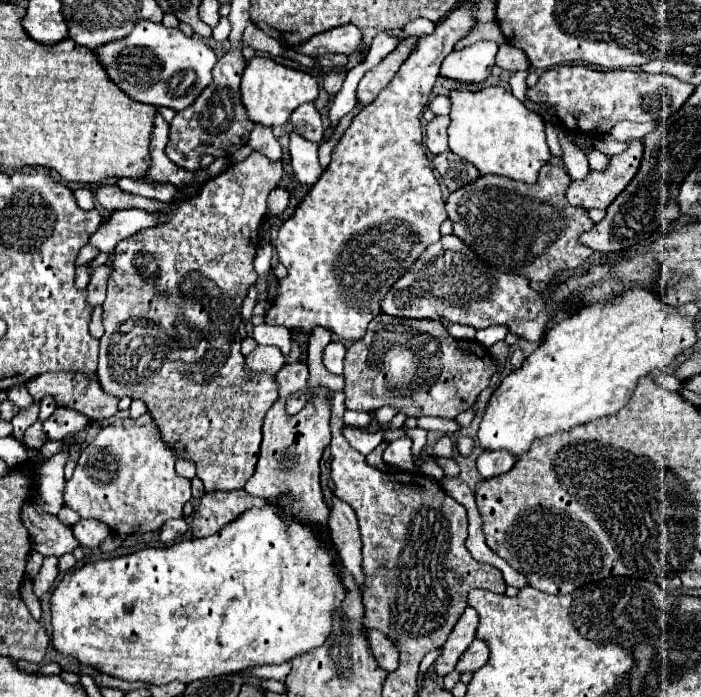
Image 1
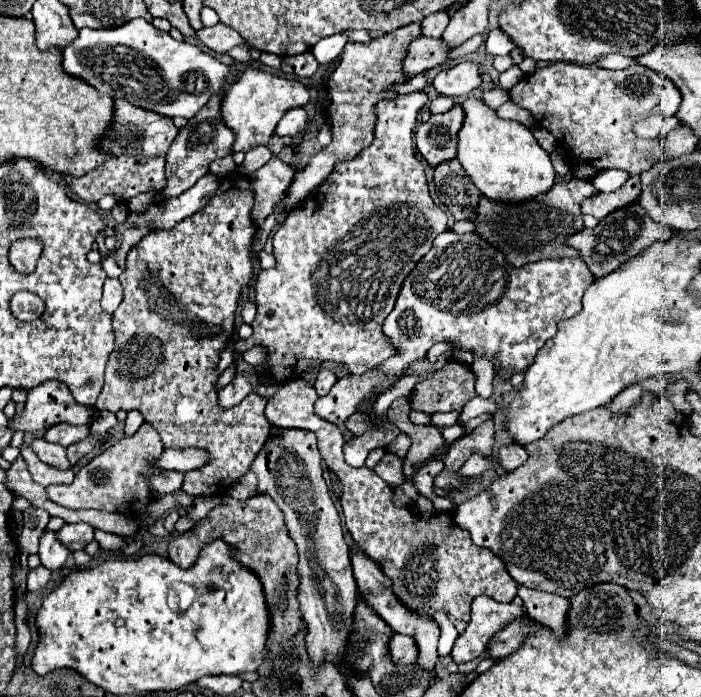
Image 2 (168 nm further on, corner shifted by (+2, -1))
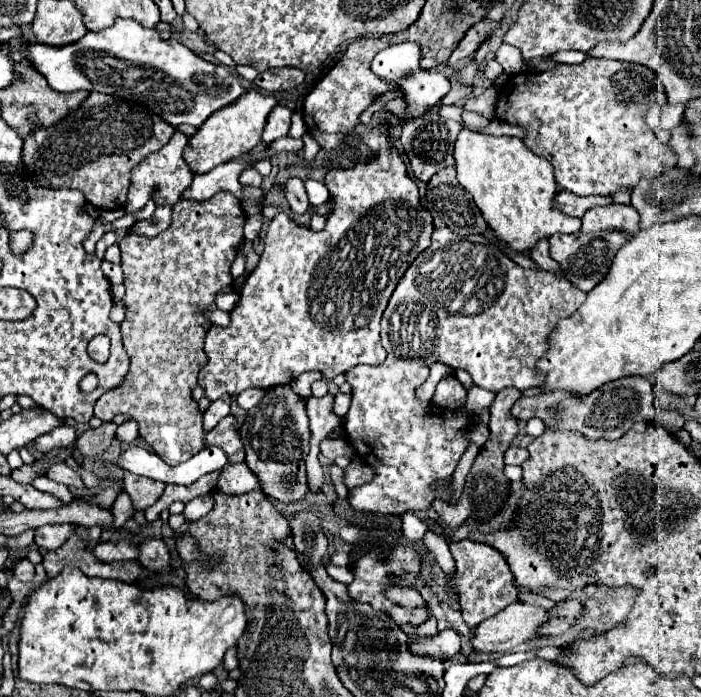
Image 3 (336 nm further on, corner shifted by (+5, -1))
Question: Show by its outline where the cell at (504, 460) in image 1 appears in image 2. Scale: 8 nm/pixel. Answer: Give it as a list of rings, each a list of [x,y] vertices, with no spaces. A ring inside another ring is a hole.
[[[508,444],[508,446],[502,446],[502,448],[498,450],[496,462],[498,462],[506,472],[510,472],[510,470],[516,470],[526,458],[528,458],[528,454],[526,454],[524,446]]]

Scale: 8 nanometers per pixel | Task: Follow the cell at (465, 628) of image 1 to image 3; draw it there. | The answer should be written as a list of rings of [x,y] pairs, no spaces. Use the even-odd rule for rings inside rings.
[[[515,602],[479,624],[475,648],[483,652],[509,652],[517,644],[539,640],[539,630],[543,624],[547,624],[547,620],[547,610]]]

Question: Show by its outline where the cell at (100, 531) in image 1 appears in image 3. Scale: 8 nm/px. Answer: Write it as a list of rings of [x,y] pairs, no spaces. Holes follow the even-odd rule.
[[[53,524],[53,526],[35,528],[35,544],[45,550],[55,550],[67,540],[67,536],[73,530],[75,528],[71,524]]]

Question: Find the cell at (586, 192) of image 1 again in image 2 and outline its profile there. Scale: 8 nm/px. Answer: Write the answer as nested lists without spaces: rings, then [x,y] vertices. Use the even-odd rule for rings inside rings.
[[[630,176],[624,182],[624,186],[616,192],[610,192],[610,194],[598,192],[594,196],[588,196],[588,200],[582,202],[582,214],[592,214],[594,218],[602,220],[606,214],[632,204],[640,196],[638,184],[640,184],[640,176]]]

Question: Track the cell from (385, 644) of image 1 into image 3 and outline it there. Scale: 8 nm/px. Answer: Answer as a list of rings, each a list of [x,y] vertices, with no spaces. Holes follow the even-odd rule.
[[[443,630],[435,638],[409,642],[409,648],[415,656],[429,656],[429,658],[447,660],[461,650],[461,638],[453,630]]]

